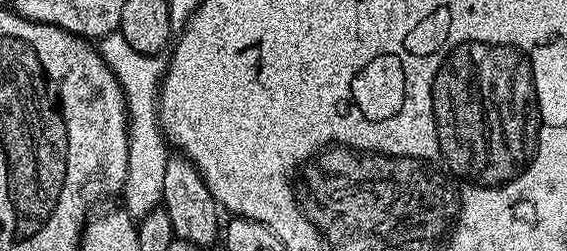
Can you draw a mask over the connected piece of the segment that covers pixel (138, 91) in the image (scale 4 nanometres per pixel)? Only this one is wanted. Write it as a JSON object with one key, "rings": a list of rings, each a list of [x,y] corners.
{"rings":[[[115,32],[104,38],[99,45],[99,52],[103,60],[110,65],[115,78],[119,80],[119,88],[127,102],[127,140],[129,141],[129,169],[127,180],[121,192],[122,210],[128,211],[131,218],[138,221],[149,213],[160,210],[163,202],[163,190],[165,189],[165,165],[169,158],[169,147],[165,142],[163,128],[159,126],[159,85],[163,81],[165,63],[162,58],[137,53],[128,45],[123,35]]]}

